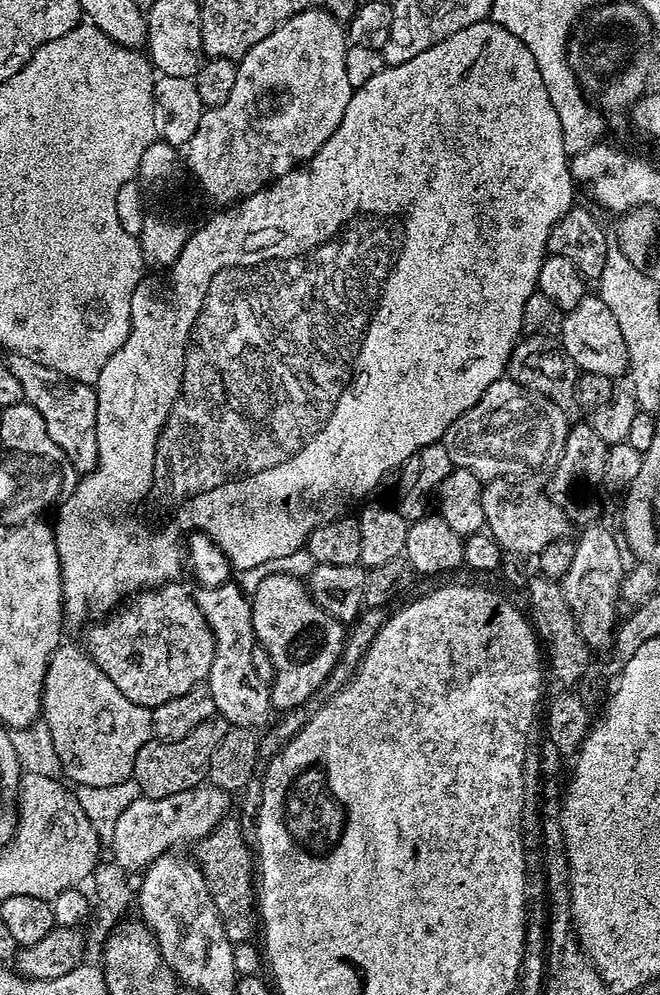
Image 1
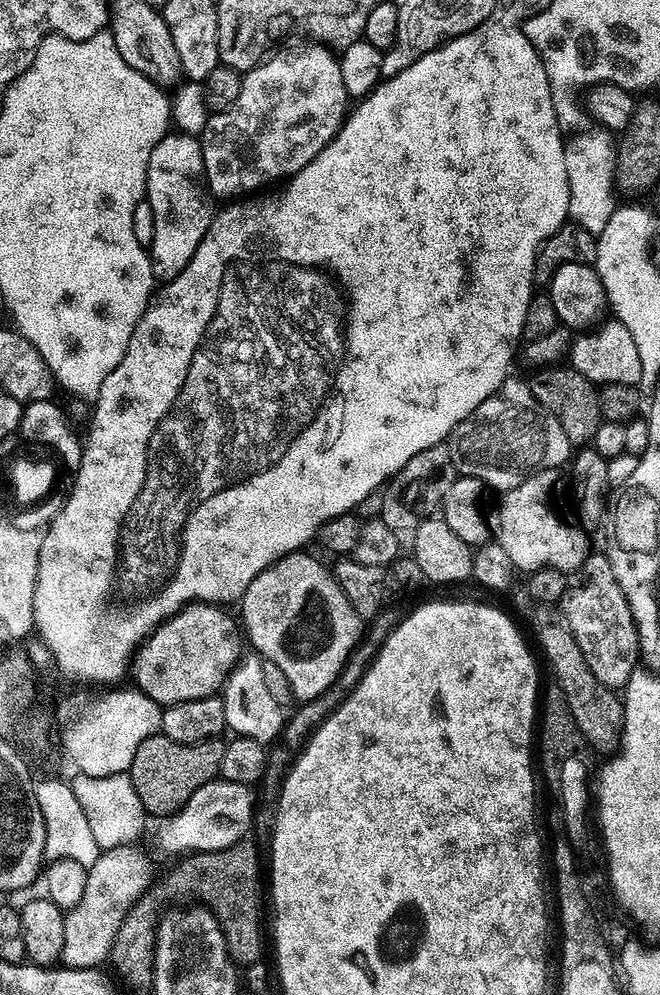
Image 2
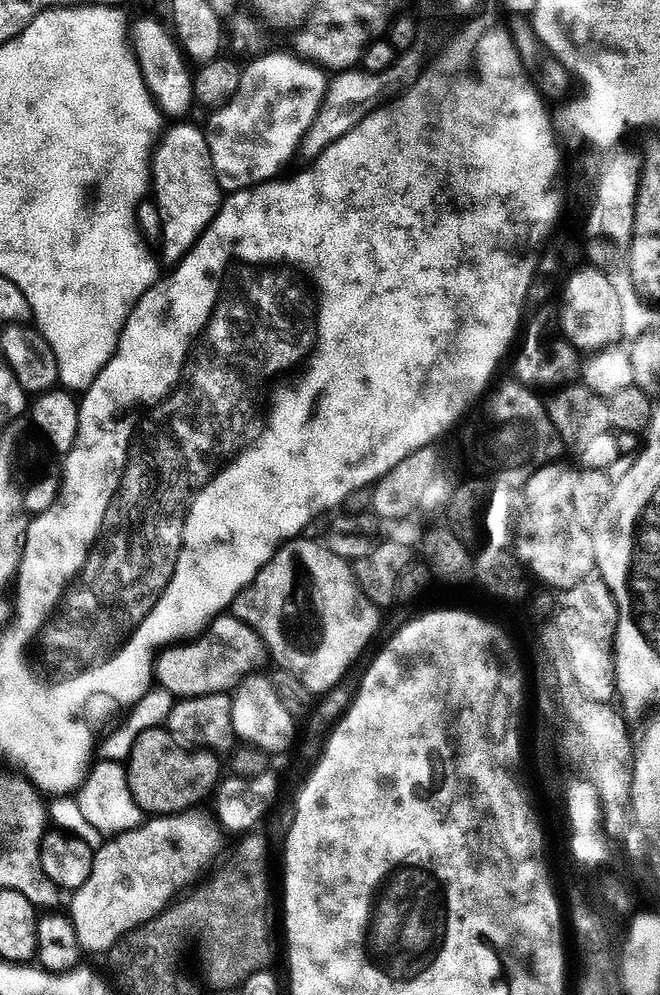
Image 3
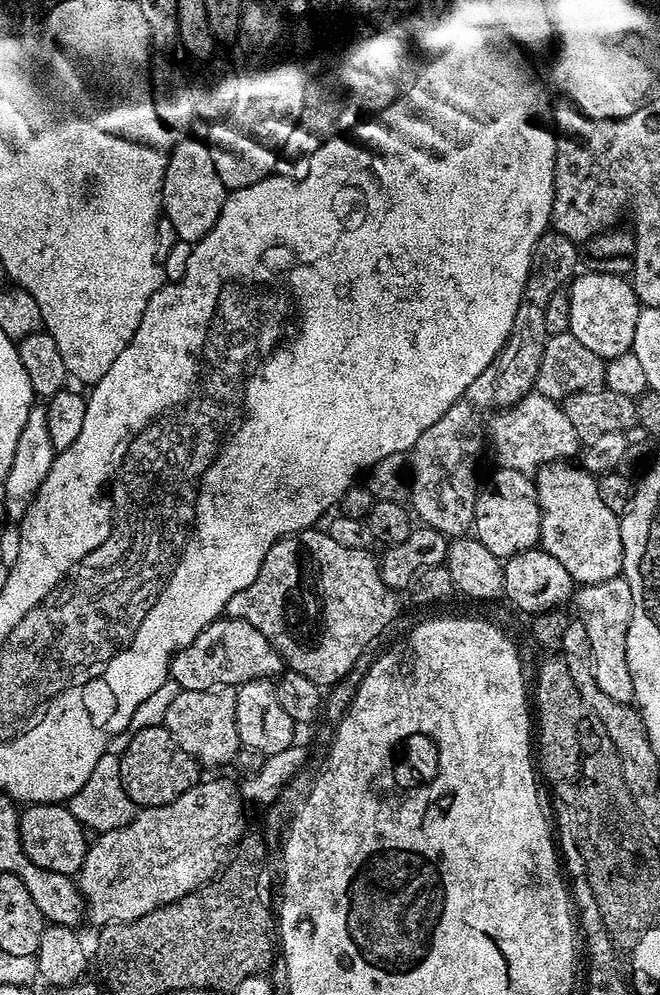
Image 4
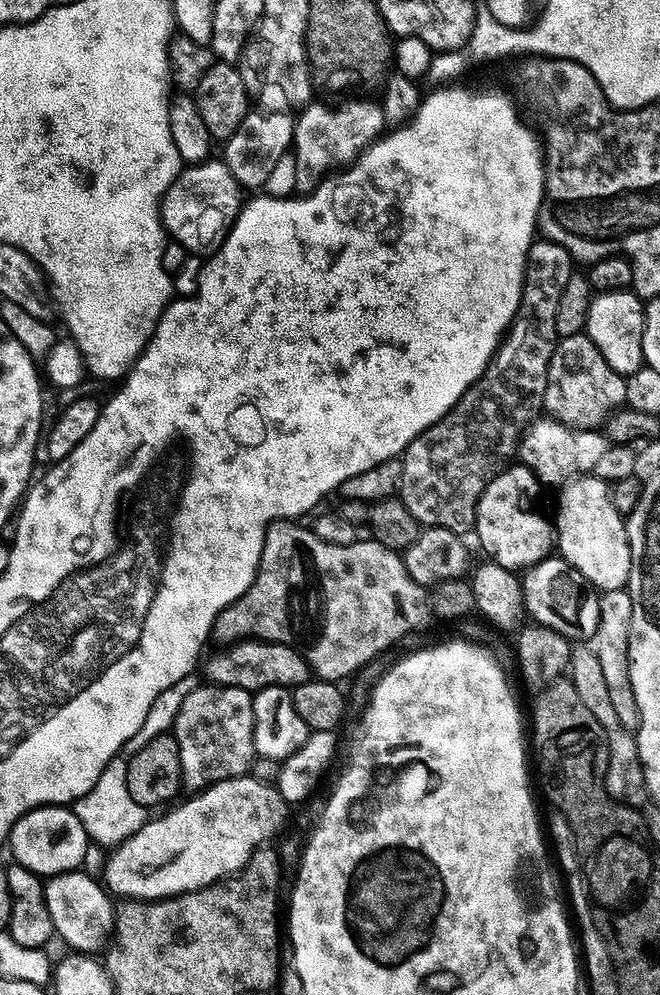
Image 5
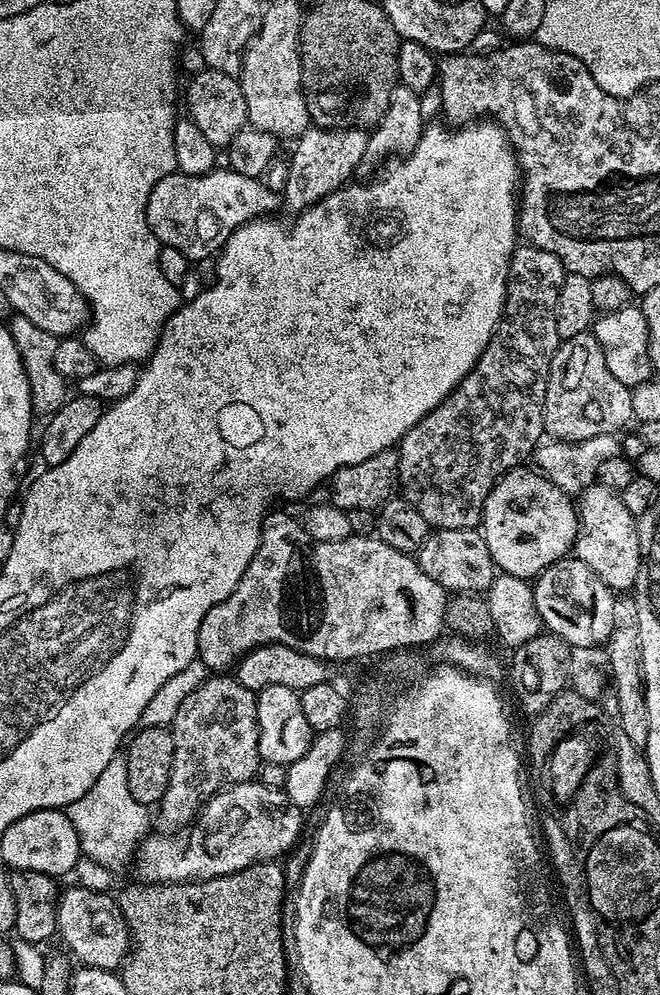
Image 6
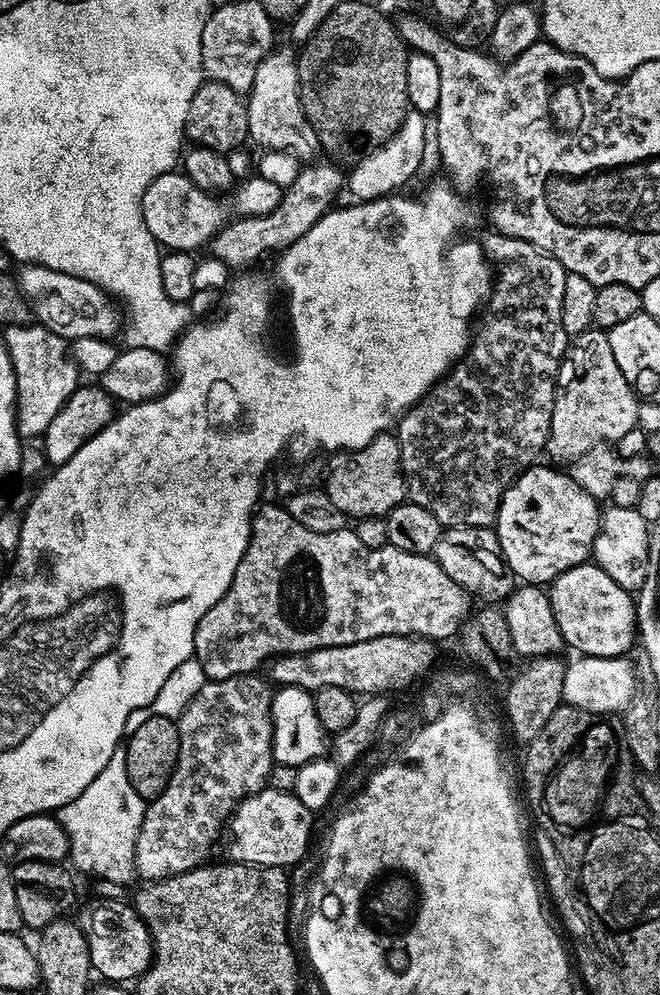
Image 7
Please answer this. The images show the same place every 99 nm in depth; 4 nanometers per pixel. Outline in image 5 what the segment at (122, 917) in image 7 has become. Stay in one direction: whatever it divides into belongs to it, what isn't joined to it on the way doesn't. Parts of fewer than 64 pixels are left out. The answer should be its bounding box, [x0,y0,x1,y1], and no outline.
[44,870,114,954]

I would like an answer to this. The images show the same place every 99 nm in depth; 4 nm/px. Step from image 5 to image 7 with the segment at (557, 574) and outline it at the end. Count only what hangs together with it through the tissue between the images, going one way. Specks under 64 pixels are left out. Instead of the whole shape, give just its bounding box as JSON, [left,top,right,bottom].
[546,562,638,656]

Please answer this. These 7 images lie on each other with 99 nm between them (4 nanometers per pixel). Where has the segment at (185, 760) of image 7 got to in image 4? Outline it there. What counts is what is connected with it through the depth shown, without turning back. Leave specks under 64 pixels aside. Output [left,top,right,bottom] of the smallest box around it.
[163,690,242,769]

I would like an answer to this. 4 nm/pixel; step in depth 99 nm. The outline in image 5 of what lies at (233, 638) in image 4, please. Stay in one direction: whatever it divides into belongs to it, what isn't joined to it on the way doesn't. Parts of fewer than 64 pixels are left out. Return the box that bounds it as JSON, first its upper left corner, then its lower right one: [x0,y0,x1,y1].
[202,638,310,694]

